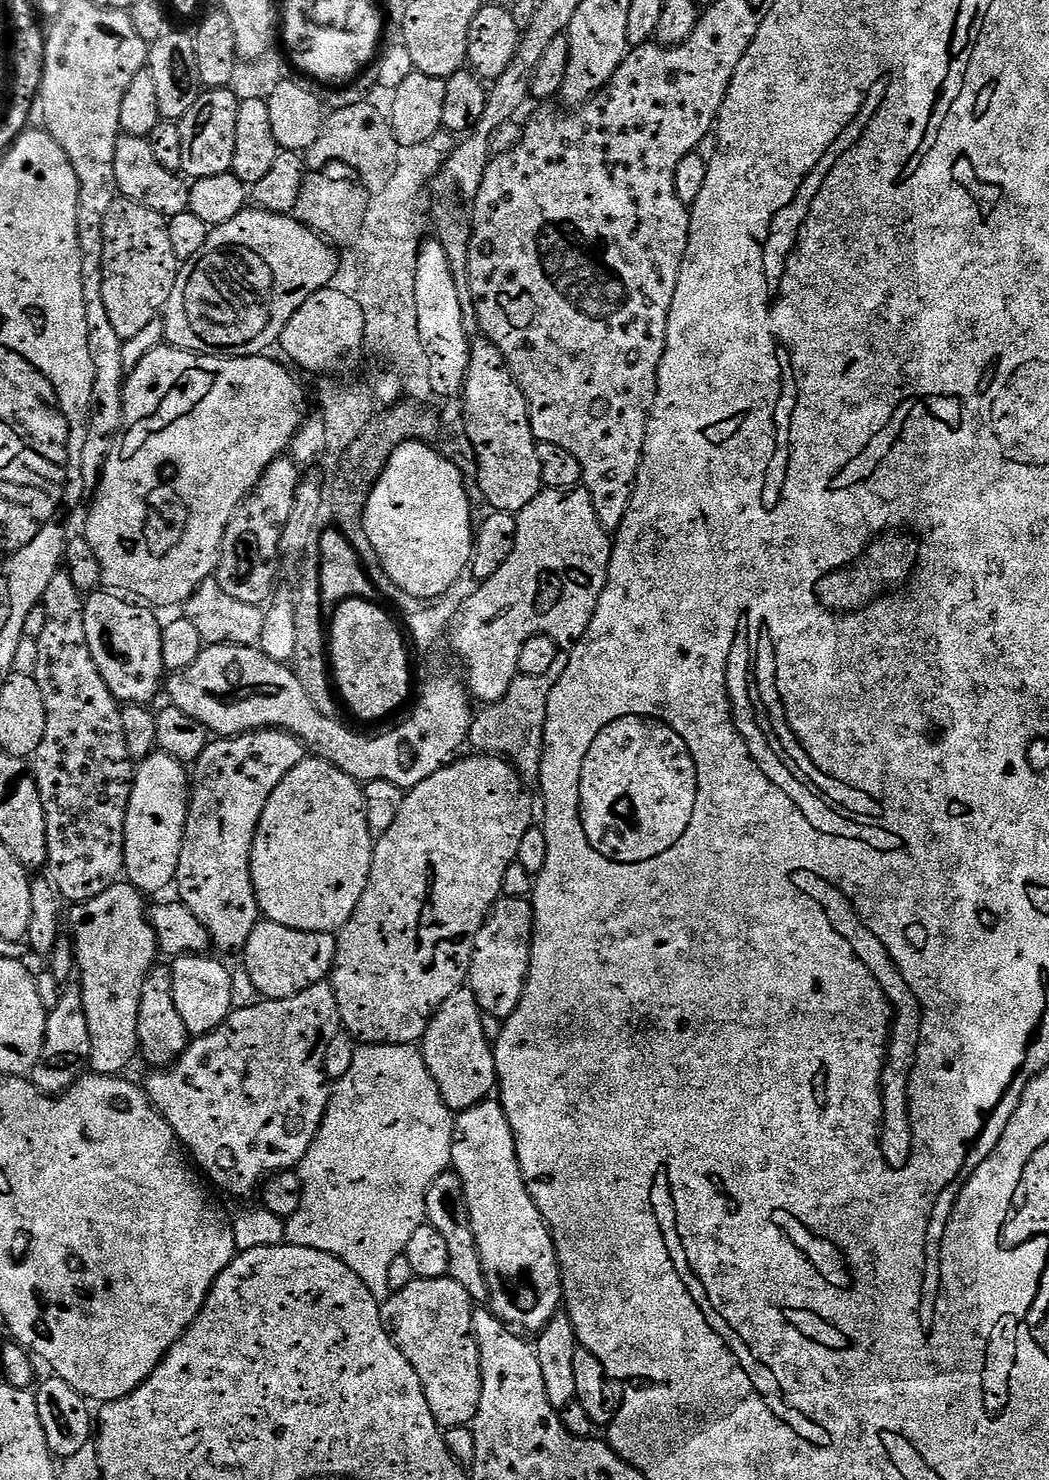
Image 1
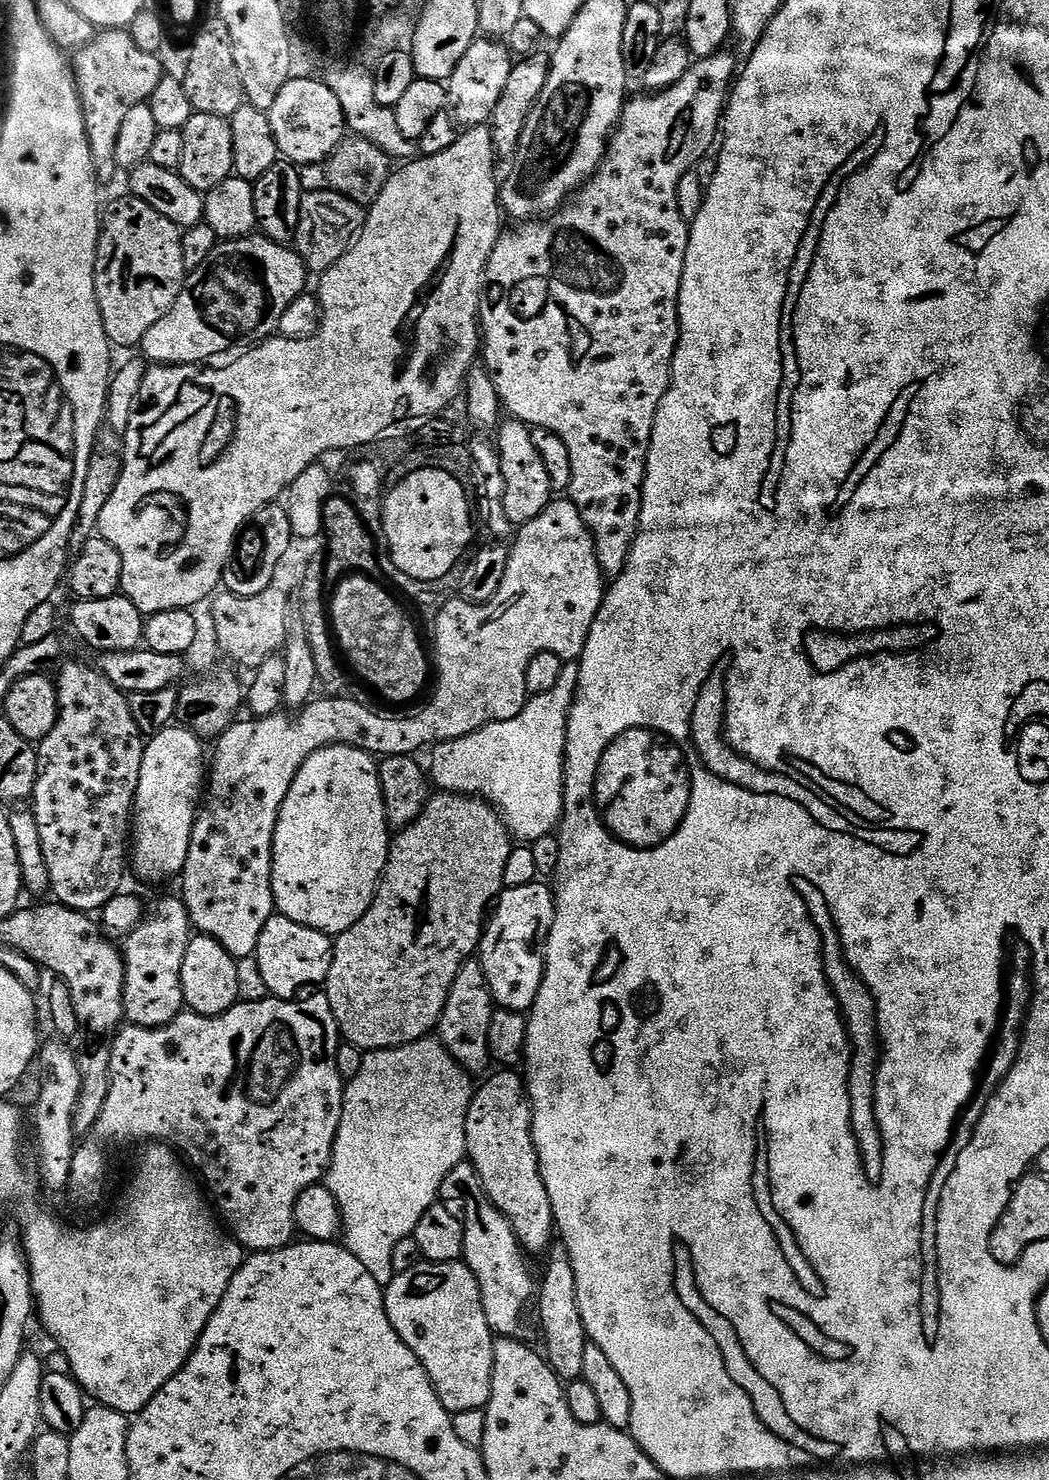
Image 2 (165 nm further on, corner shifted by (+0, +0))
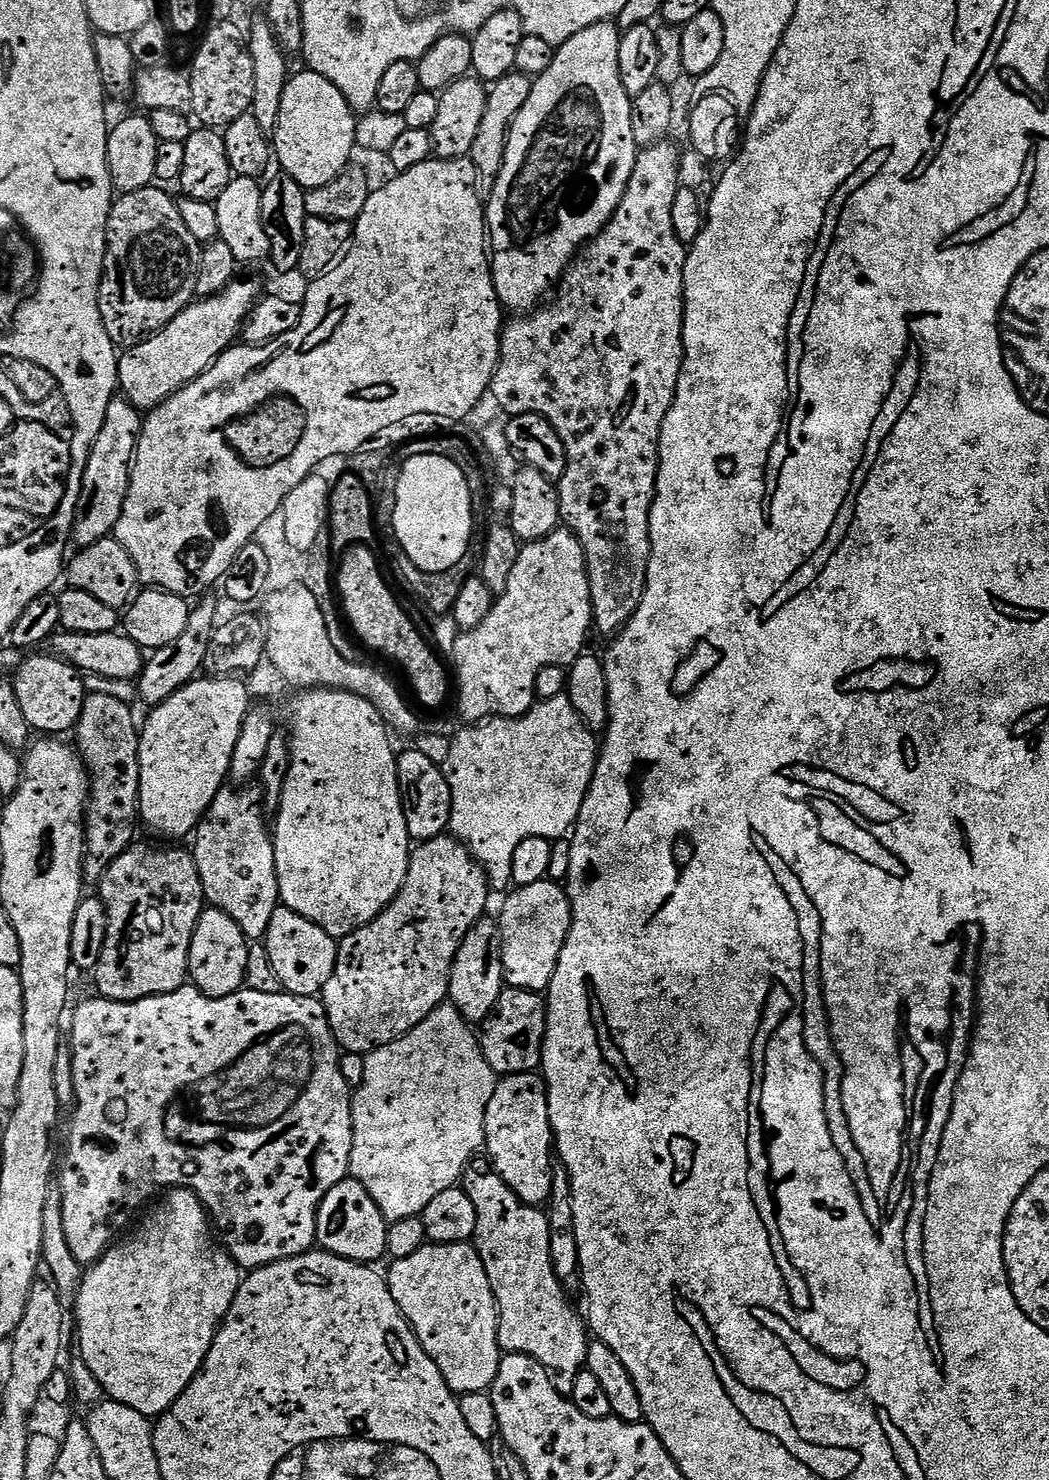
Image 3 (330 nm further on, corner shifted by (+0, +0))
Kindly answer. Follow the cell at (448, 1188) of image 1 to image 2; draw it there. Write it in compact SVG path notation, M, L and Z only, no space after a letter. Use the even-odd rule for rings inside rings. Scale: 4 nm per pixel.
M465 1159L450 1174L446 1174L446 1182L442 1182L440 1200L455 1210L460 1221L464 1223L464 1255L463 1263L478 1278L478 1290L482 1294L482 1310L486 1314L486 1322L493 1333L500 1338L512 1338L517 1335L520 1323L524 1320L524 1311L533 1303L537 1295L538 1284L532 1281L532 1268L528 1265L529 1257L520 1240L514 1234L510 1222L490 1202L482 1182L478 1178L478 1170L474 1170L471 1160Z

